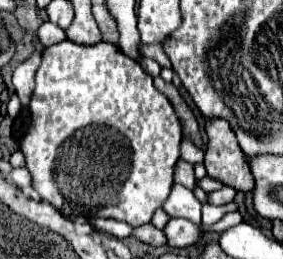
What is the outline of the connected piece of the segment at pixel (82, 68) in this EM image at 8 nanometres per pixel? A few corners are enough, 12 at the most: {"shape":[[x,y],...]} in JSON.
{"shape":[[116,45],[42,51],[20,143],[66,215],[150,223],[182,131]]}

